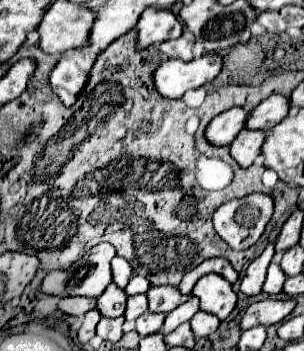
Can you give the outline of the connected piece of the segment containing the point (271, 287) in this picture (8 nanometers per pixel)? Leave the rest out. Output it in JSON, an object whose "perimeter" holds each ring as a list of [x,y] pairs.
{"perimeter":[[[271,261],[269,269],[267,269],[267,279],[265,279],[265,283],[263,283],[263,293],[267,293],[267,295],[277,295],[277,293],[281,293],[285,279],[287,279],[287,277],[285,277],[285,273],[281,271],[279,263],[277,263],[277,261]]]}

